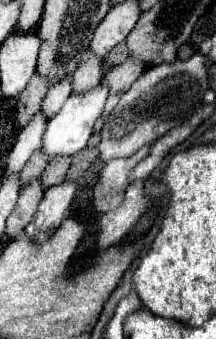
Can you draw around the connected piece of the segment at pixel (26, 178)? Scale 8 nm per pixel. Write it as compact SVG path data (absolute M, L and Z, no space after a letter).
M41 148L29 158L29 162L25 164L25 168L21 170L21 180L23 180L23 186L27 184L27 182L31 182L31 180L35 180L35 178L39 178L41 174L43 174L43 170L45 170L45 166L47 166L47 162L49 162L49 158L41 152Z

